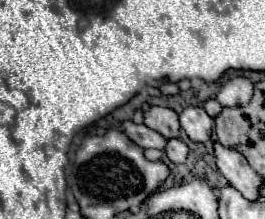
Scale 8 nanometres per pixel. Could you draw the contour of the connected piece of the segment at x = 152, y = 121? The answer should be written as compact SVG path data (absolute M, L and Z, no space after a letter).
M153 105L147 113L145 113L145 121L143 121L147 127L159 131L161 135L165 135L167 139L169 137L179 137L179 115L169 109L169 107L159 107L159 105Z

